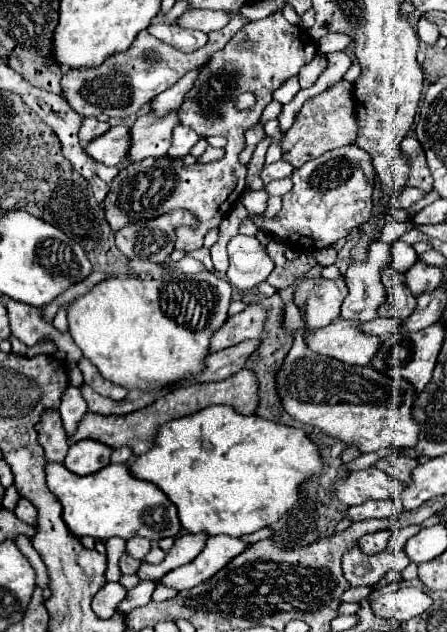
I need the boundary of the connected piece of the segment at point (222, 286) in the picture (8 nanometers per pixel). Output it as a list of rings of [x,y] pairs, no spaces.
[[[213,272],[203,274],[177,274],[171,278],[143,280],[143,278],[105,278],[95,284],[87,294],[75,298],[67,308],[69,334],[81,348],[83,356],[97,366],[103,378],[123,388],[153,390],[163,386],[175,386],[189,376],[195,376],[203,368],[203,360],[209,354],[209,336],[227,320],[227,308],[231,302],[231,286],[217,278]]]

